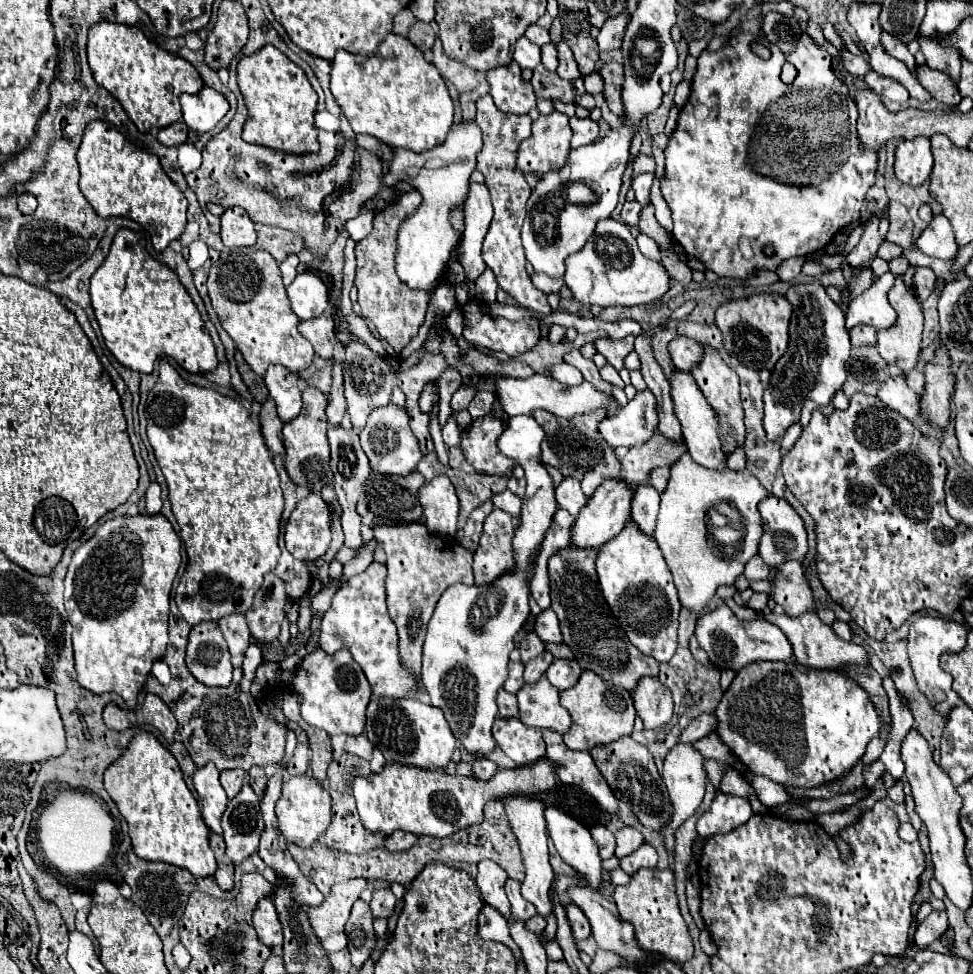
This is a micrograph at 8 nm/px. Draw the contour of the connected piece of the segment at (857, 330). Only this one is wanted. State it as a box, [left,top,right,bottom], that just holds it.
[849,324,877,346]

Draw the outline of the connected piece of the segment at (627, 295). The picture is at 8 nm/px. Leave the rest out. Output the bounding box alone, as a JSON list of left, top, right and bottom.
[565,218,671,306]

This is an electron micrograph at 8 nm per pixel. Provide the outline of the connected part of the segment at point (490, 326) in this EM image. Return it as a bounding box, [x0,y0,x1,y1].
[463,300,539,357]

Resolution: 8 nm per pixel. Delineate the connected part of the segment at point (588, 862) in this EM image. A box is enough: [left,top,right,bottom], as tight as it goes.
[545,808,603,890]

